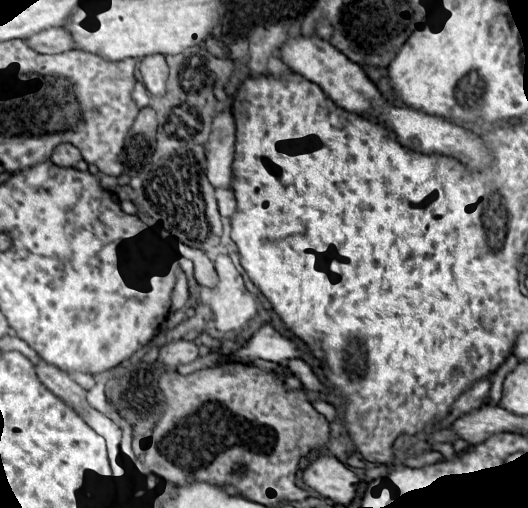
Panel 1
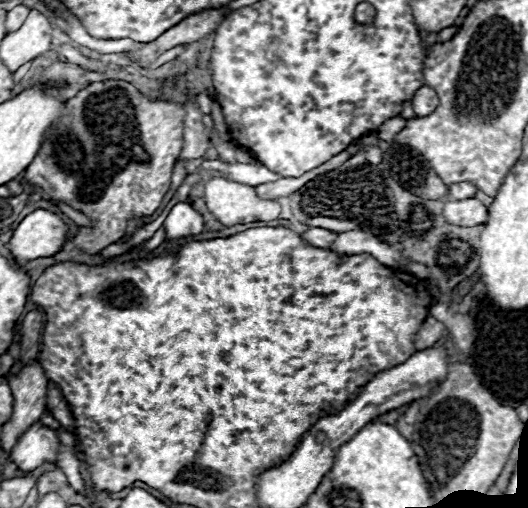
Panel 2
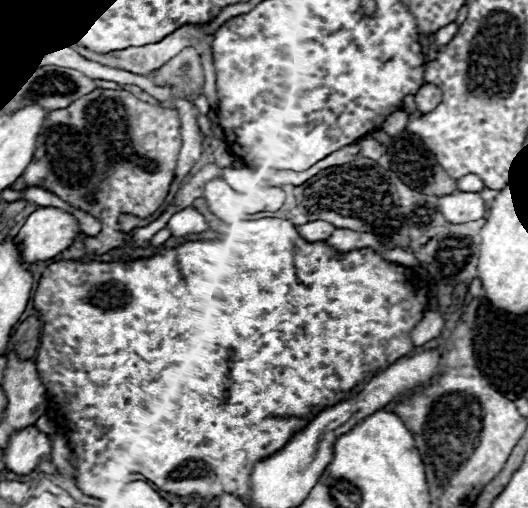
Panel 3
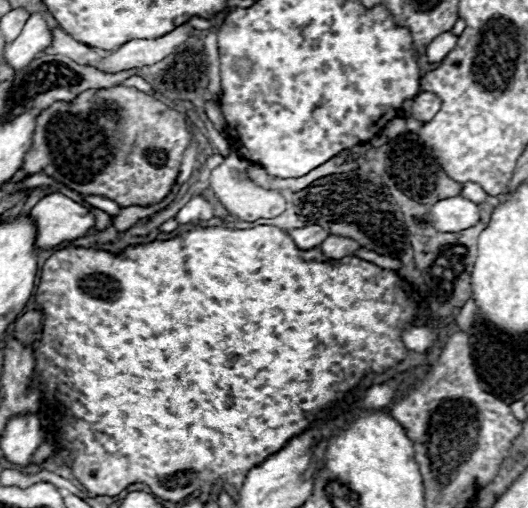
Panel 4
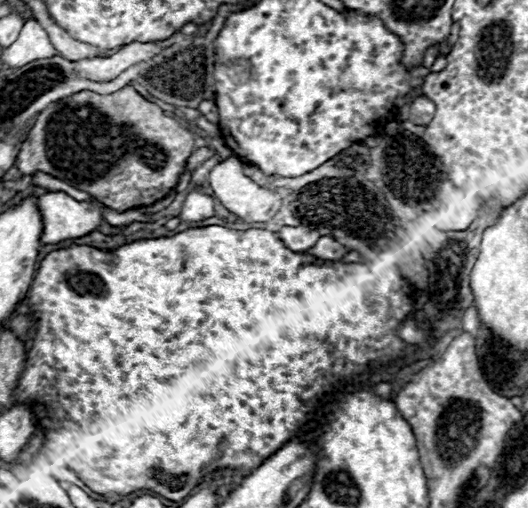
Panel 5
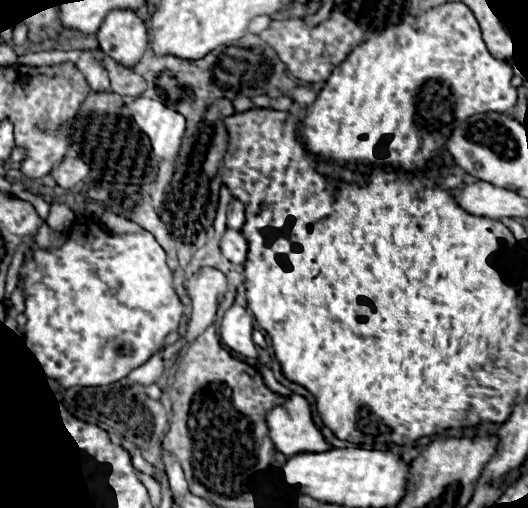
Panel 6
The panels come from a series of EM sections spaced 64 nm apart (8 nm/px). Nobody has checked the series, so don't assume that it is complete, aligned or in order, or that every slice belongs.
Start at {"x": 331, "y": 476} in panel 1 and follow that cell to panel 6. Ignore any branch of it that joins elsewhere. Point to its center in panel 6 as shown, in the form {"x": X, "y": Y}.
{"x": 292, "y": 430}

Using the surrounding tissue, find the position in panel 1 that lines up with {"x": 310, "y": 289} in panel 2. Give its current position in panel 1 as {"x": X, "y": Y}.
{"x": 281, "y": 199}

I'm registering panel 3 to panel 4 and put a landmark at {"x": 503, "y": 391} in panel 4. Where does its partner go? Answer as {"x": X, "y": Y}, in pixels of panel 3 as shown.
{"x": 505, "y": 385}

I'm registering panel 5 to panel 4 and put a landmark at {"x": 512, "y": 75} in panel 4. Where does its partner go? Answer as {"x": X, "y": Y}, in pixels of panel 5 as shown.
{"x": 508, "y": 78}

